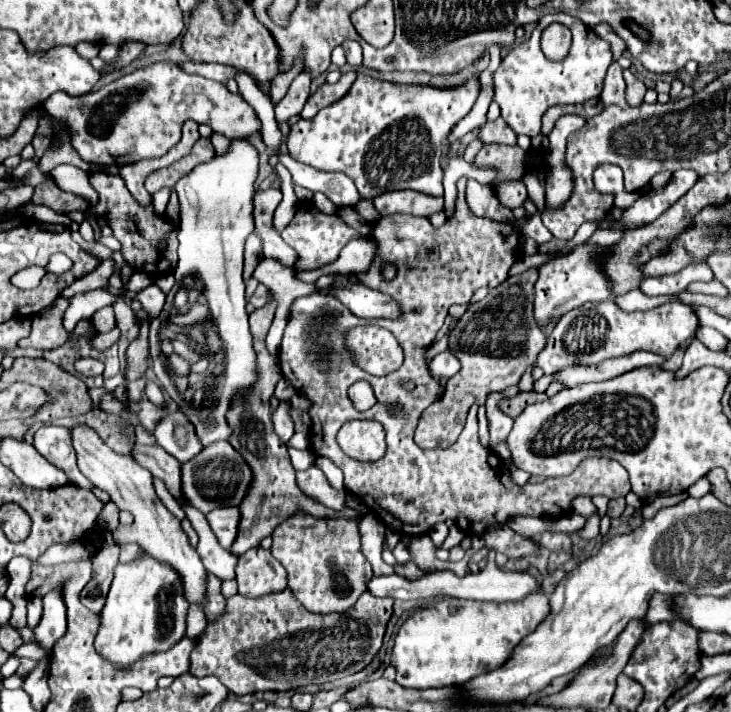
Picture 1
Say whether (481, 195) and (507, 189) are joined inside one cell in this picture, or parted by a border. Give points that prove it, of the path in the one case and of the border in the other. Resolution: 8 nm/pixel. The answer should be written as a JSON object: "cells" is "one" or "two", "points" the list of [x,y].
{"cells":"two","points":[[493,188],[494,195],[498,197],[498,201],[500,201],[502,206],[504,208],[508,207],[508,209],[513,210]]}

